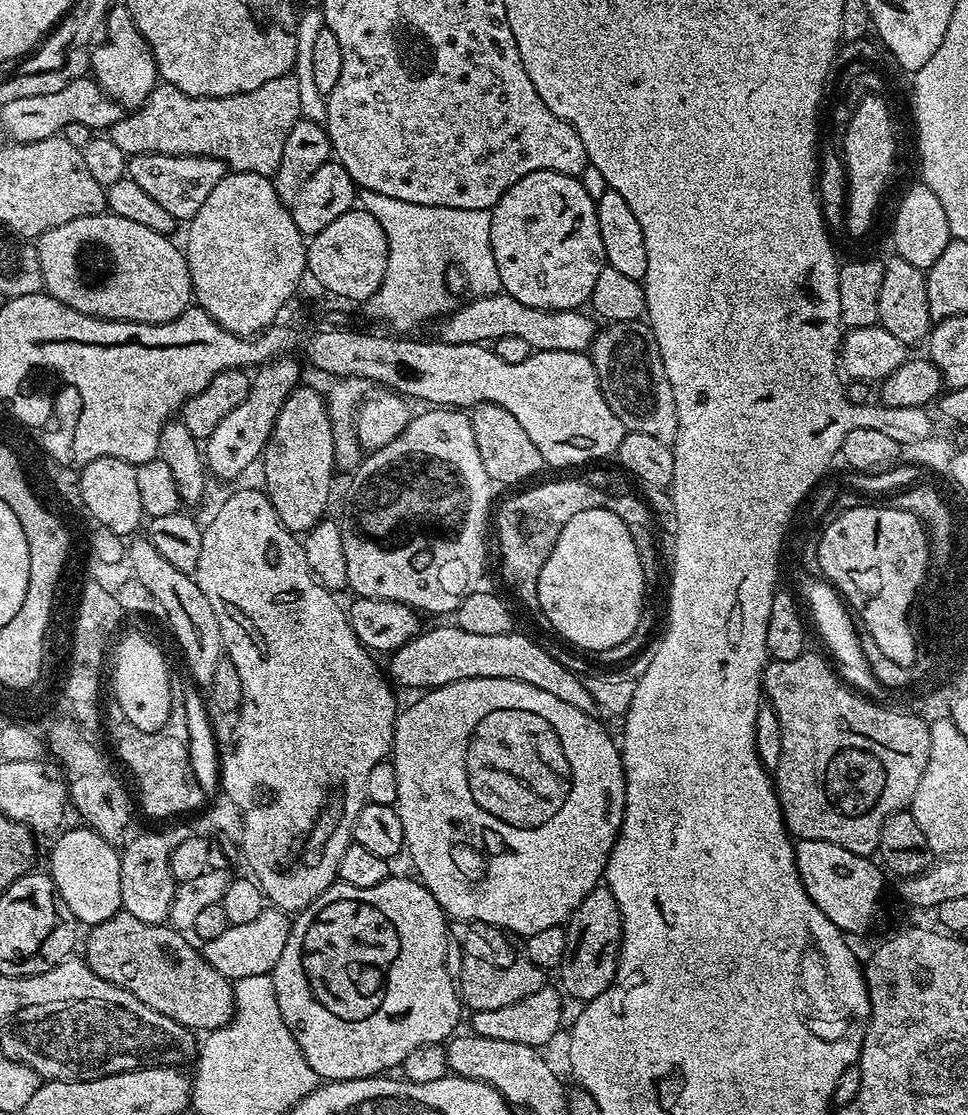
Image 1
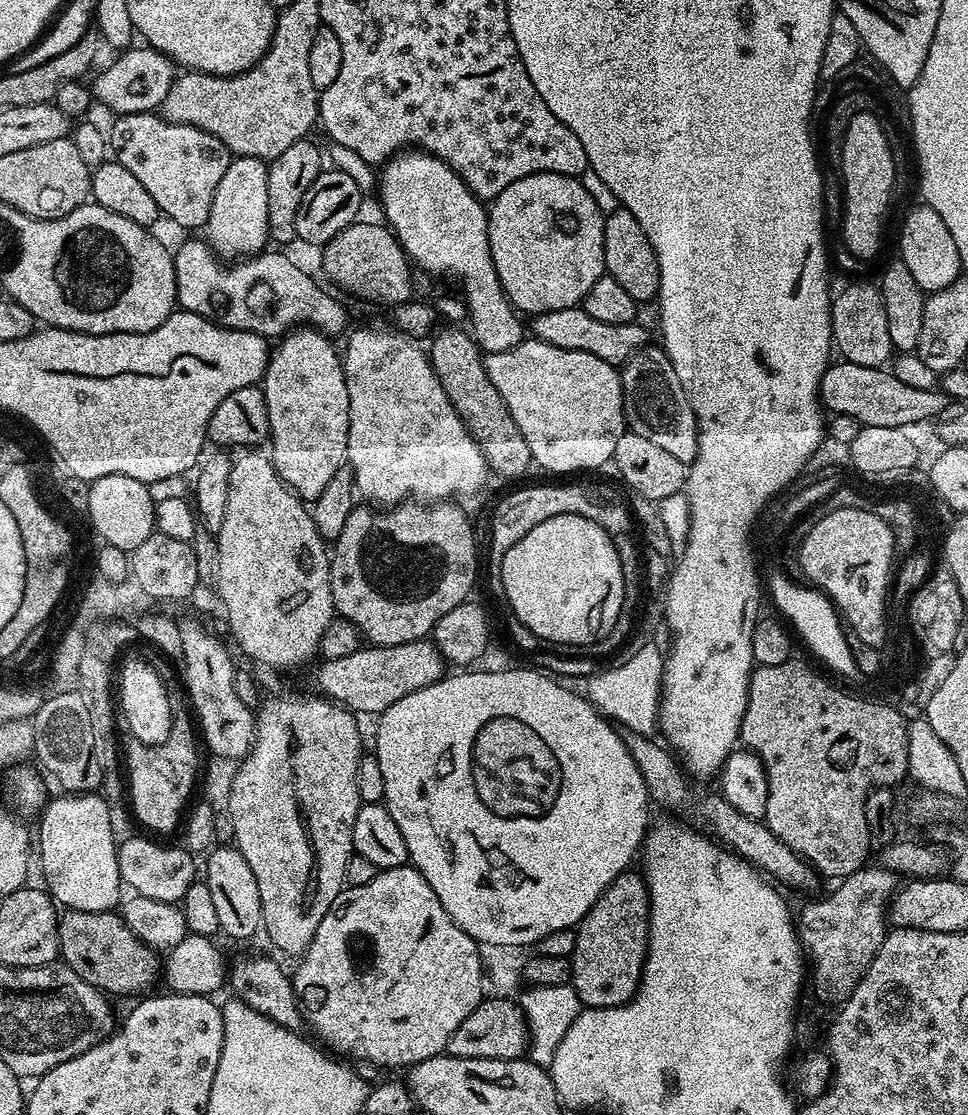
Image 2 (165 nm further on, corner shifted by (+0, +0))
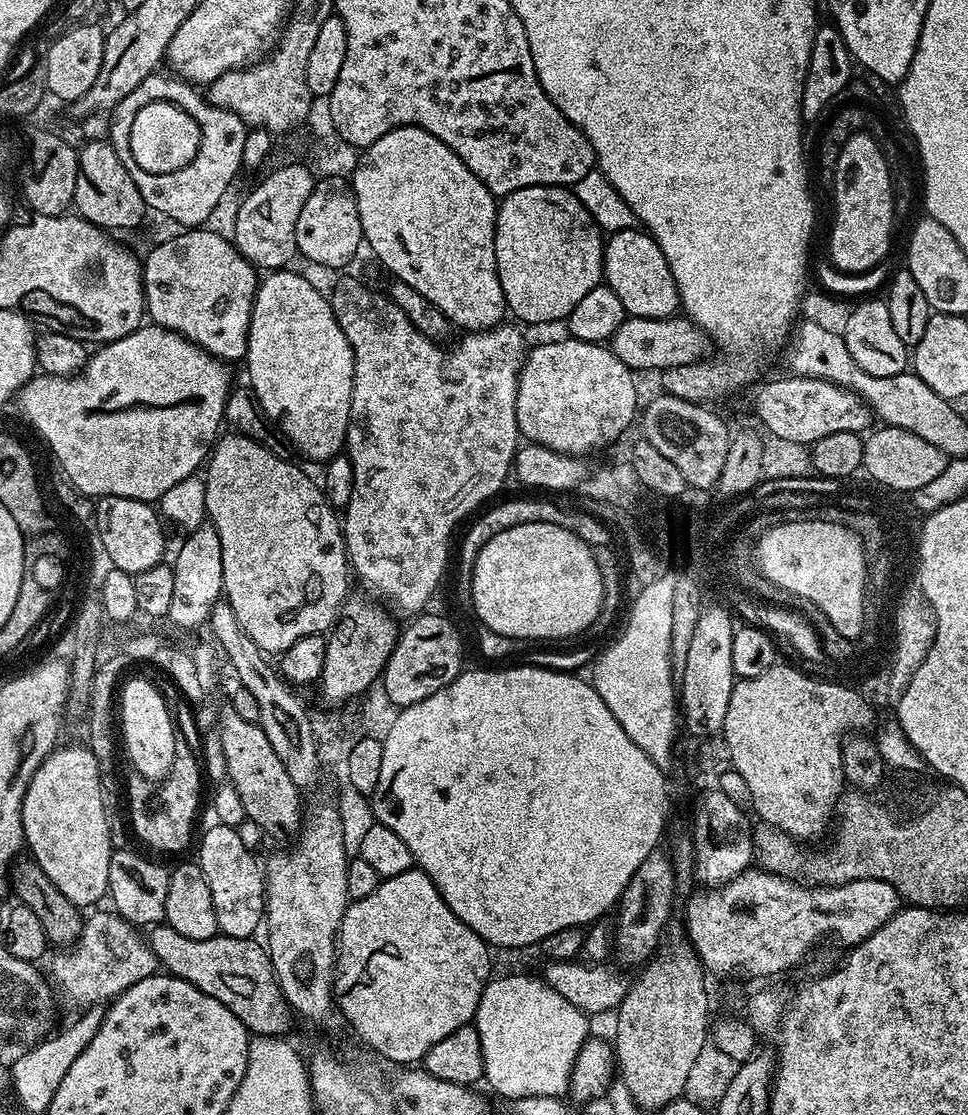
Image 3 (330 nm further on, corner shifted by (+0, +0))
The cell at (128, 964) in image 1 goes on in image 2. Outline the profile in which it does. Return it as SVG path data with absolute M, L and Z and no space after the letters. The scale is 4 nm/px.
M112 910L106 912L61 911L58 942L60 943L59 959L67 964L70 970L74 970L78 978L90 982L90 986L113 997L114 995L139 997L147 993L151 989L148 987L151 986L152 979L155 976L157 979L162 972L162 960L157 949L149 944L143 944L130 930L124 917Z

